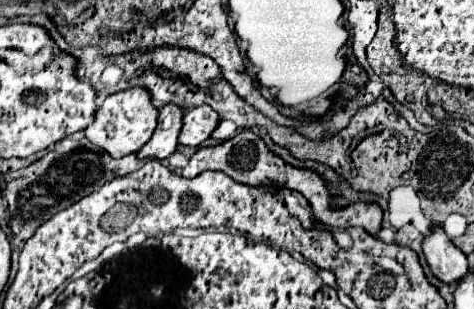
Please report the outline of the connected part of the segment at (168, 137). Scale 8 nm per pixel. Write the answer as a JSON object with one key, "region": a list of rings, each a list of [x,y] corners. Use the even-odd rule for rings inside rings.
{"region":[[[165,106],[159,110],[159,124],[155,128],[155,134],[151,136],[151,140],[147,142],[147,146],[143,146],[143,150],[137,152],[137,158],[157,158],[163,160],[167,156],[171,156],[177,148],[177,138],[179,138],[179,130],[183,126],[183,110],[179,106]]]}

